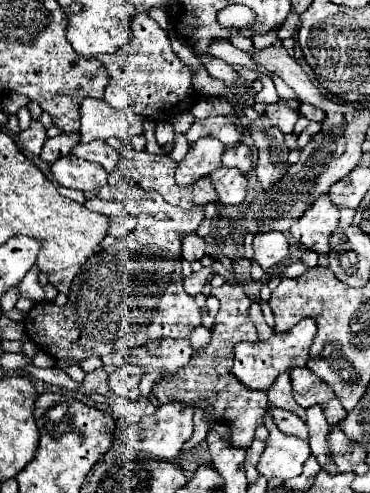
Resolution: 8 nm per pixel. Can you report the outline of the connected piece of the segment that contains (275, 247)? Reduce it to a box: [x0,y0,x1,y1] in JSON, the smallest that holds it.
[252,232,288,270]

